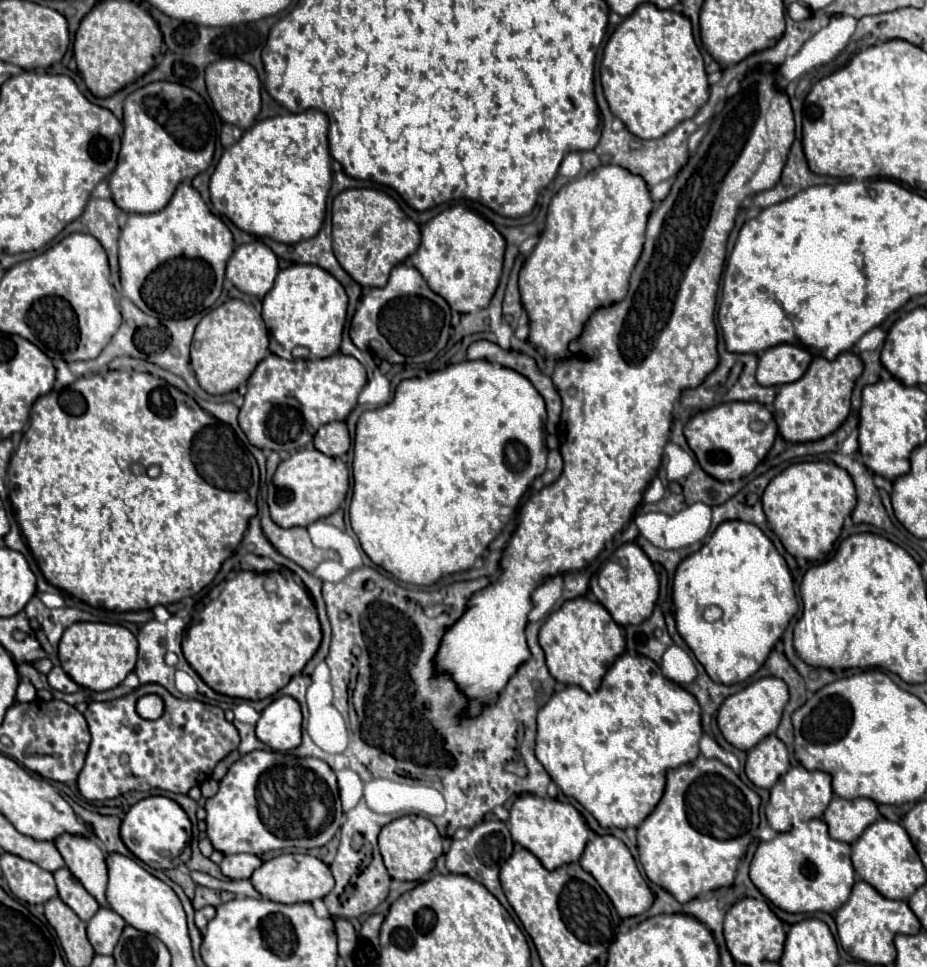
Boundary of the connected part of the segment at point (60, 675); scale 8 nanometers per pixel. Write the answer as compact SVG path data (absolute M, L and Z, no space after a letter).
M59 665L51 669L47 679L49 679L49 685L57 691L63 691L63 693L77 693L79 691L79 685Z

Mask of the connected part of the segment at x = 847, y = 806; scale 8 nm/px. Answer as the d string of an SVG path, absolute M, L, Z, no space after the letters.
M833 797L823 819L829 825L829 835L837 841L853 843L865 827L879 819L877 803L871 799L843 799Z

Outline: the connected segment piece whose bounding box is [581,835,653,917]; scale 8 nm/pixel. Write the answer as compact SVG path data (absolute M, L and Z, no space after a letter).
M595 835L589 845L583 851L581 867L595 877L595 881L603 887L603 891L609 895L611 903L619 911L621 917L633 917L643 911L647 911L653 905L653 893L645 879L641 877L635 859L631 851L625 847L625 843L613 835Z

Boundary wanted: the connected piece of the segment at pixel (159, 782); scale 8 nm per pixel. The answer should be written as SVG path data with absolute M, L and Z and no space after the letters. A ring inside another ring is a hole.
M149 683L141 685L139 689L135 689L133 693L121 697L121 699L113 699L113 701L105 701L105 703L91 703L85 711L85 719L89 723L89 731L91 731L91 747L85 759L85 767L79 773L79 793L89 799L89 801L103 801L103 799L113 799L119 797L123 793L129 791L151 791L151 789L161 789L161 791L171 791L171 793L187 793L191 787L201 785L203 781L207 781L215 769L215 765L227 757L231 751L235 751L239 747L239 731L235 729L233 723L229 723L225 719L223 709L201 703L201 701L193 701L193 699L177 699L173 697L165 687L159 687L157 683ZM143 695L159 695L165 703L165 711L159 719L149 721L143 719L137 709L135 703L139 697Z

